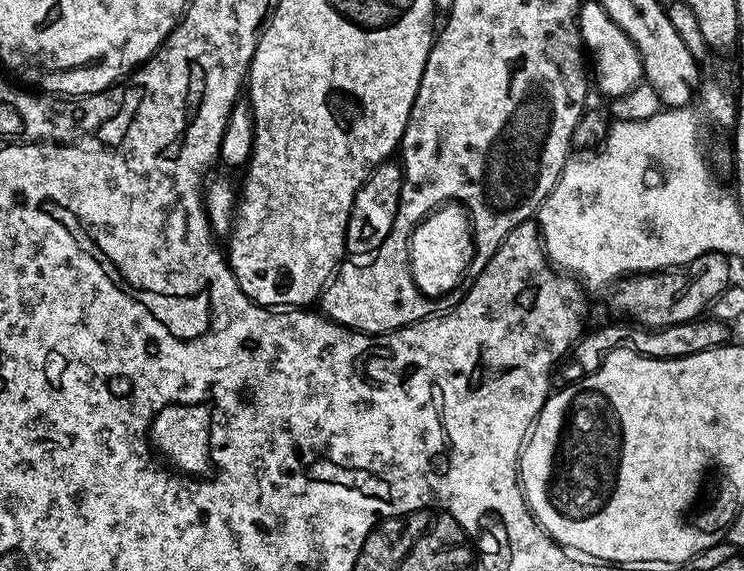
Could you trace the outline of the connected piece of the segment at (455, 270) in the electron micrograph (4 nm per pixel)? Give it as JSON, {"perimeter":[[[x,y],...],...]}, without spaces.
{"perimeter":[[[449,202],[429,212],[410,233],[408,264],[421,296],[435,298],[452,292],[464,275],[469,275],[474,249],[472,247],[472,219],[462,204]]]}

